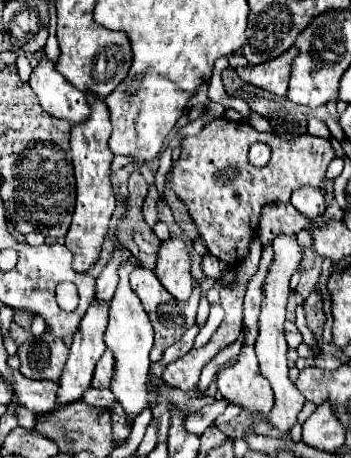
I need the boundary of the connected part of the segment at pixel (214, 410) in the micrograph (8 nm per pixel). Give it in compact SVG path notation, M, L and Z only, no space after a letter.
M218 399L214 401L212 405L206 405L202 407L200 411L192 413L186 417L186 431L194 433L194 435L200 435L206 427L210 427L214 423L214 419L228 407L228 403L224 399Z

